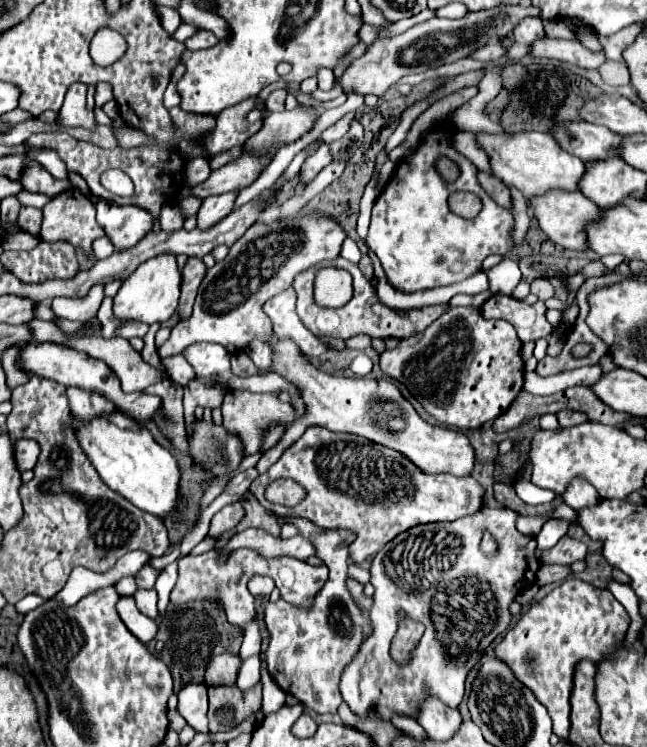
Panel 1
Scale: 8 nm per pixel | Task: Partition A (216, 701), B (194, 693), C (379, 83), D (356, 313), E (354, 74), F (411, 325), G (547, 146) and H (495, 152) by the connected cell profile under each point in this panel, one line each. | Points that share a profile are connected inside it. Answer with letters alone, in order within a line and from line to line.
A
B
C E
D F
G H

